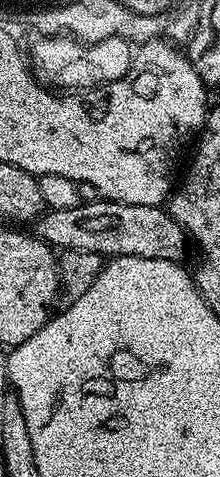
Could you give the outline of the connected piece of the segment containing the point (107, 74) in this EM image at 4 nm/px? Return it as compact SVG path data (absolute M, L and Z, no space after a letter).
M63 34L50 36L48 40L43 40L43 44L29 45L29 61L35 67L37 78L41 82L48 82L52 89L69 92L93 90L106 83L122 80L130 73L128 71L133 62L134 49L122 40L116 39L115 42L119 42L119 44L115 44L115 46L119 46L119 52L115 52L119 56L99 56L103 52L101 50L97 52L95 45L91 47L91 50L87 50L82 42L73 37Z

